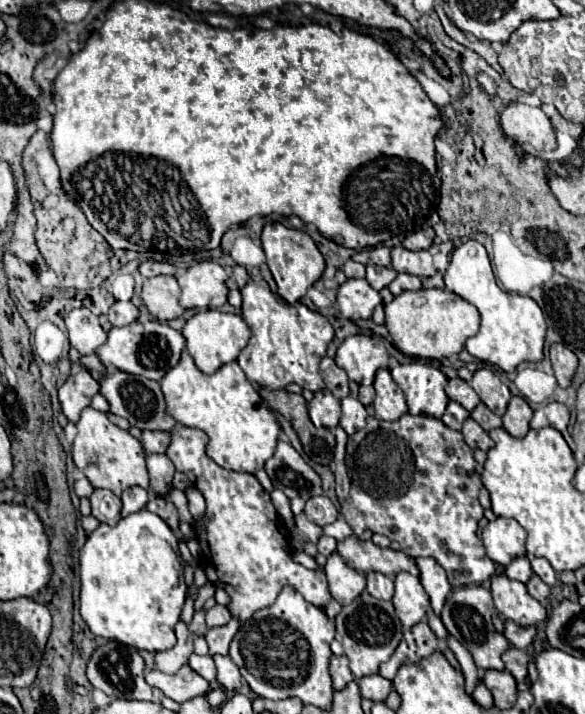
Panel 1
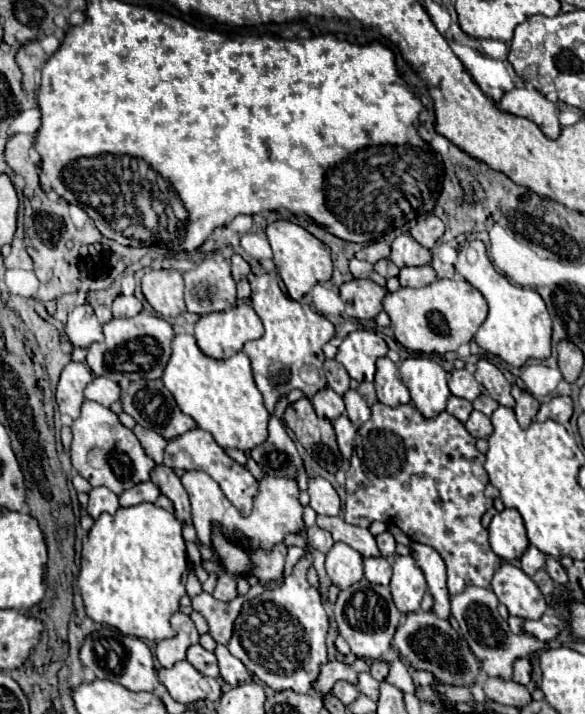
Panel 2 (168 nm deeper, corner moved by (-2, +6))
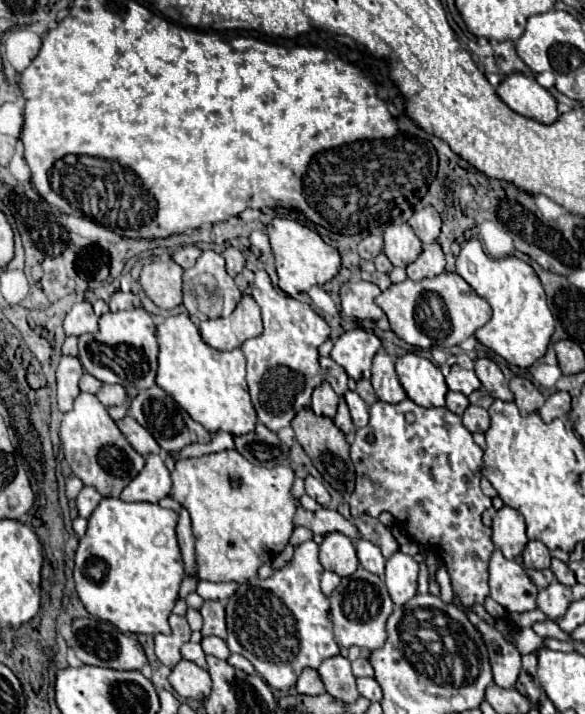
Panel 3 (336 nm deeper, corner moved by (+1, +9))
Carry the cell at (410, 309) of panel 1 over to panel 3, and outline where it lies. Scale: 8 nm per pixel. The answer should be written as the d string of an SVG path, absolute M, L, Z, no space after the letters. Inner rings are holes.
M443 272L433 278L419 282L405 280L391 284L385 292L375 298L377 306L385 312L391 322L391 330L407 344L417 348L451 348L475 334L477 328L487 324L491 318L491 306L477 296L477 292L459 276Z

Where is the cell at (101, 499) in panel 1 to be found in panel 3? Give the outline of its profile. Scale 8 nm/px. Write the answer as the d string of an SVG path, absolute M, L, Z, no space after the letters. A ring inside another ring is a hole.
M85 486L79 496L77 496L77 510L79 510L79 516L83 518L89 518L91 512L97 508L97 504L101 502L101 494L93 488L93 486Z

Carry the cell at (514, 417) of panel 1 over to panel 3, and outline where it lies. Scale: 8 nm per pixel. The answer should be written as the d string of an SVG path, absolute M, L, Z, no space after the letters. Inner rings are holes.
M521 376L511 378L509 388L515 394L515 404L517 404L519 412L521 412L521 416L537 412L545 404L543 394L527 378L521 378Z

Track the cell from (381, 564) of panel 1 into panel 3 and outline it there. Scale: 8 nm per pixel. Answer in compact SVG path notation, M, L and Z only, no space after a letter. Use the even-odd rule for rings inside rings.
M299 506L297 514L295 514L295 524L309 528L313 534L321 534L321 536L327 536L331 532L341 532L341 534L349 536L351 540L361 538L359 530L355 528L353 522L345 520L339 512L329 510L329 508L319 508L317 512L307 512Z

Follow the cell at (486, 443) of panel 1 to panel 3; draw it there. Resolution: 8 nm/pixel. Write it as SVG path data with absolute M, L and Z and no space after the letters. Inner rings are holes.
M469 406L463 414L463 426L469 432L487 432L489 430L489 412L481 406Z

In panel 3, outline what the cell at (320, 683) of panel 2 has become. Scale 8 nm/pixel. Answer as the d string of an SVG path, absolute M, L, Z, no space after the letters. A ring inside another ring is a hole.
M303 670L303 674L297 680L297 692L299 694L309 694L309 696L325 694L325 686L321 682L319 672L317 670Z

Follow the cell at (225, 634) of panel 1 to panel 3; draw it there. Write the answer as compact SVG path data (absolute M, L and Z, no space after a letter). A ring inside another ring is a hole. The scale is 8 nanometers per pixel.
M205 600L201 606L201 616L203 616L203 636L217 636L217 638L227 638L225 630L225 606L215 600Z

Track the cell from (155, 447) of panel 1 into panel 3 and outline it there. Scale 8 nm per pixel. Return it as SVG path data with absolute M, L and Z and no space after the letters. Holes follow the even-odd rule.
M125 416L123 420L117 422L119 430L123 432L123 436L129 440L129 444L143 456L149 456L149 454L159 454L161 448L159 444L155 442L155 438L131 416Z

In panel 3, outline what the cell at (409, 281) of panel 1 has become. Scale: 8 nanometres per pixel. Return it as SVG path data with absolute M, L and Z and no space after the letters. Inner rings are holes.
M429 244L423 248L419 258L411 264L407 264L407 278L409 280L421 280L437 276L445 270L445 256L439 244Z

